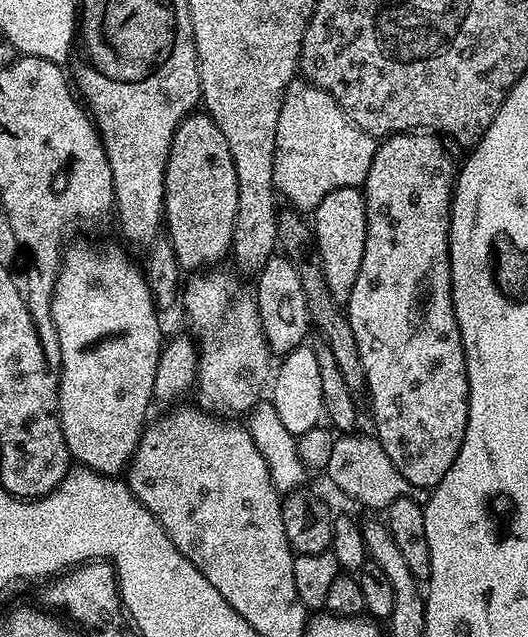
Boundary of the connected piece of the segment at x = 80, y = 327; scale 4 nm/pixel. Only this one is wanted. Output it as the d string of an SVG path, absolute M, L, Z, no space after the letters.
M89 243L66 246L51 301L61 354L57 416L61 418L67 449L80 466L114 477L120 476L132 463L141 443L141 433L147 426L145 414L149 411L149 403L154 402L155 365L159 365L163 346L157 320L158 307L153 301L146 272L140 266L137 268L136 261L129 259L130 252L125 251L117 247L105 247L100 251Z

